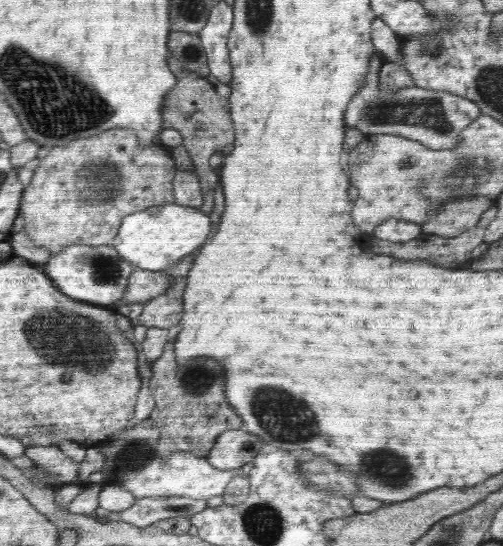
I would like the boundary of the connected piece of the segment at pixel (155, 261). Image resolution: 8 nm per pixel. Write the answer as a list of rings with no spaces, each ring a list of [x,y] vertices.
[[[176,203],[164,204],[124,217],[111,244],[122,258],[136,268],[162,271],[186,255],[195,253],[206,242],[206,238],[210,238],[210,232],[212,232],[210,217],[200,209]]]

